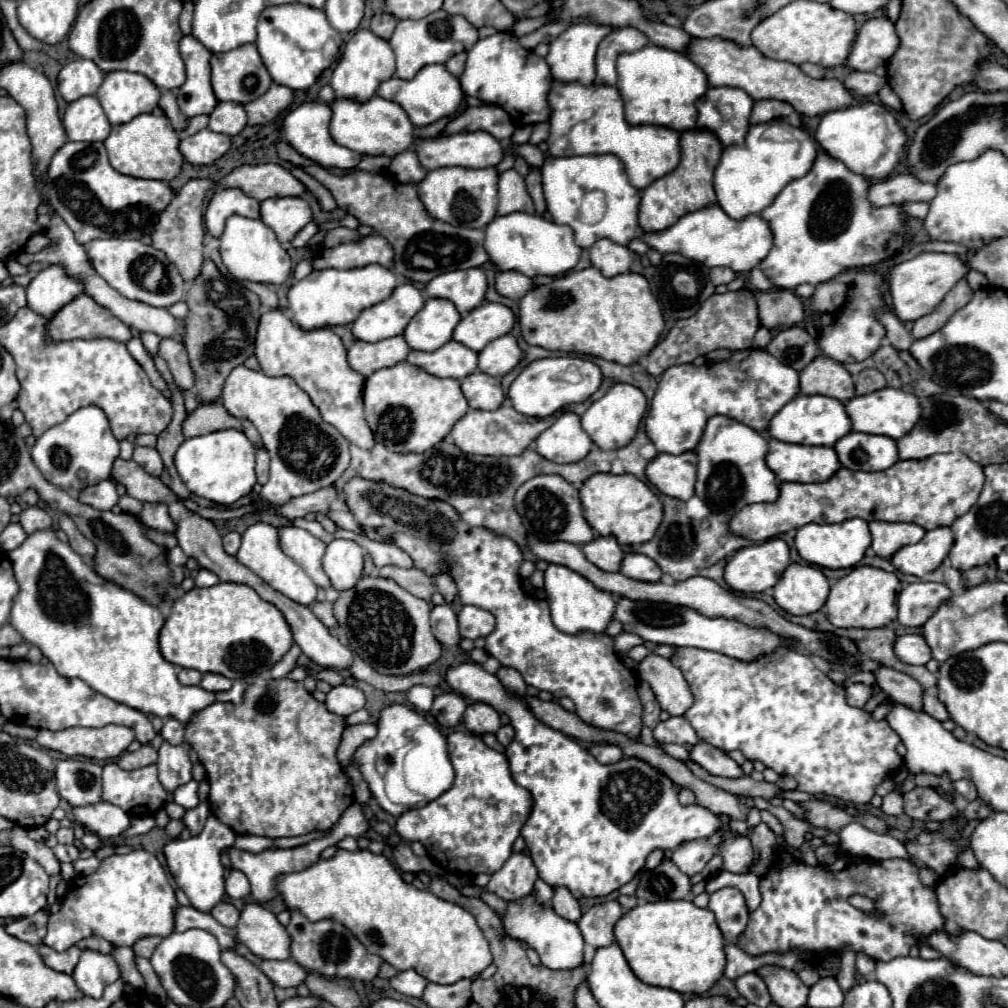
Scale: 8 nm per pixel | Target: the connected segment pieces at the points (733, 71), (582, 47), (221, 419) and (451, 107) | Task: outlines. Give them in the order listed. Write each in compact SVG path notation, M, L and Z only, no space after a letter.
M719 37L713 41L693 39L687 55L695 65L699 65L705 71L711 87L739 87L745 93L749 93L749 97L753 101L779 99L779 101L793 105L793 109L805 117L817 117L817 115L825 115L829 111L847 109L847 107L857 105L851 91L839 79L807 77L797 65L787 63L787 61L769 59L769 57L761 55L755 47L737 49L737 45L733 45L731 41L721 41Z
M575 23L567 31L563 31L551 45L549 55L545 61L549 61L551 73L555 81L575 81L581 85L591 85L595 81L595 53L599 43L605 35L609 35L613 29L599 23Z
M219 401L213 403L213 405L201 405L201 407L197 407L197 411L191 413L191 415L187 415L187 419L183 423L185 437L199 437L199 435L215 433L215 431L225 431L225 429L243 431L247 435L247 439L257 449L263 447L261 437L259 437L257 429L253 427L253 423L229 415Z
M425 65L413 79L399 79L399 77L391 77L387 81L383 81L377 89L379 97L385 97L389 101L399 103L405 113L409 115L411 123L415 127L425 127L435 123L441 117L449 117L455 115L457 107L463 101L463 91L459 85L459 79L455 79L443 65Z

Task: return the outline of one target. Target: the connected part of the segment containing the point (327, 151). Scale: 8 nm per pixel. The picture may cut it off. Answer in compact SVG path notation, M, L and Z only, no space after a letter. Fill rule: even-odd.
M307 101L301 103L299 107L295 107L293 111L289 111L281 123L281 135L279 141L281 143L289 143L299 155L323 165L323 167L337 167L337 169L353 169L359 165L361 155L337 145L331 135L329 135L329 119L331 119L331 109L327 103L319 103L319 101Z

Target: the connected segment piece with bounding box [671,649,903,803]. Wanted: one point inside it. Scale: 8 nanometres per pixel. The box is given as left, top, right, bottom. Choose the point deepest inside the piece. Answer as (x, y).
(782, 711)

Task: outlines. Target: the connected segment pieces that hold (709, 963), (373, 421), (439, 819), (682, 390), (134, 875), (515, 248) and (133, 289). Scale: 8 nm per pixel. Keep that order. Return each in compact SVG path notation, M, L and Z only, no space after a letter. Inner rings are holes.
M657 901L633 907L615 923L615 941L627 957L633 973L647 985L667 987L679 993L705 993L725 969L725 941L709 909L701 909L691 901Z
M401 361L393 367L379 369L365 379L365 419L375 441L397 453L425 453L437 445L451 427L469 411L457 379L441 379L423 369Z
M455 731L447 737L447 741L449 741L449 759L453 763L453 769L457 769L453 787L447 789L441 797L429 801L425 807L415 807L399 815L395 831L401 835L403 841L409 841L409 843L419 841L427 849L427 855L447 871L453 871L457 875L469 875L469 877L479 873L491 875L497 869L501 869L509 859L511 847L531 813L531 795L527 789L519 787L513 781L507 757L487 747L479 735ZM491 797L495 805L487 803Z
M765 349L735 351L725 361L705 363L701 367L675 365L659 377L649 415L645 417L645 431L659 453L685 453L697 447L711 415L721 413L755 431L763 431L769 425L769 417L773 417L773 413L777 413L777 409L797 393L799 373L789 369L789 365L781 365L775 357L769 357Z
M131 851L127 855L111 855L101 861L101 867L93 875L77 875L63 897L61 909L53 915L49 915L47 923L47 935L43 939L43 945L55 949L55 951L67 951L71 945L77 945L81 939L87 937L103 937L113 947L133 947L143 937L167 937L175 931L175 913L179 909L179 903L175 899L175 891L167 879L165 869L157 861L157 857L149 851Z
M529 213L497 215L485 227L485 233L487 233L485 249L491 261L501 271L519 271L527 277L563 275L577 265L581 255L581 247L573 241L573 231L569 227L551 223L539 215L529 215Z
M93 239L87 243L87 257L93 265L93 269L123 297L135 299L153 307L169 307L183 299L187 291L187 283L181 281L181 275L177 273L177 267L165 259L165 253L157 251L155 247L149 247L141 241L125 241L125 239ZM159 263L163 267L163 273L159 281L149 283L147 275L153 269L153 265Z

